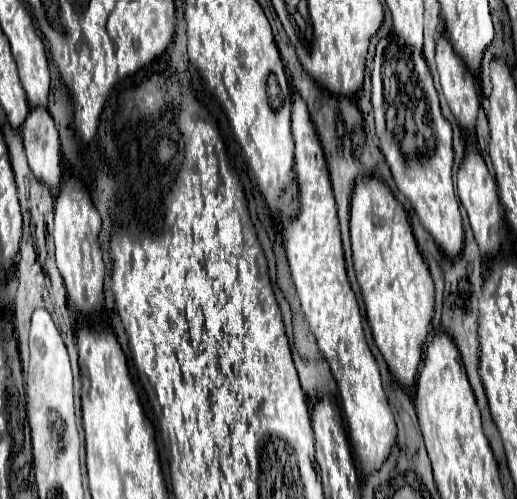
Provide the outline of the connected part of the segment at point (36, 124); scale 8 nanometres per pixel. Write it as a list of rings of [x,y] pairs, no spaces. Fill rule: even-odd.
[[[33,108],[23,124],[23,144],[29,168],[37,180],[57,190],[61,182],[61,150],[59,136],[47,108]]]

